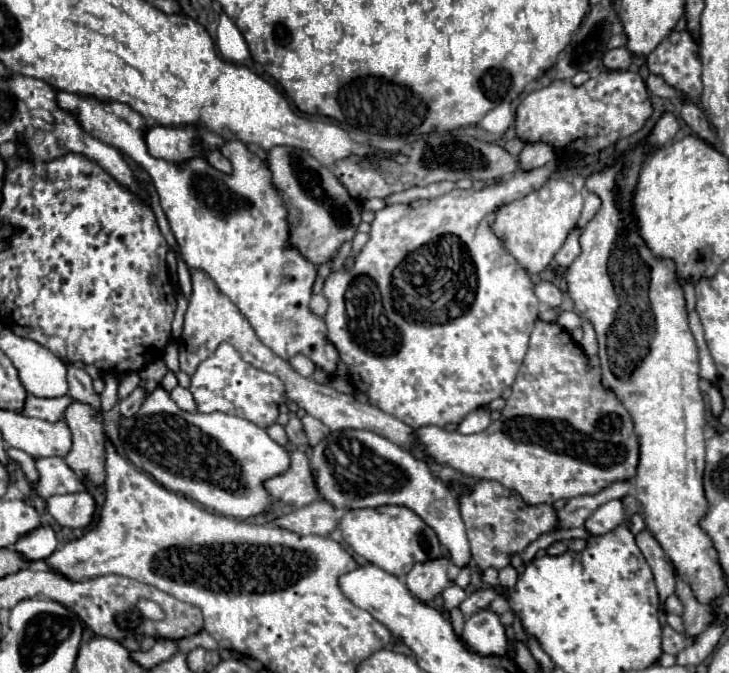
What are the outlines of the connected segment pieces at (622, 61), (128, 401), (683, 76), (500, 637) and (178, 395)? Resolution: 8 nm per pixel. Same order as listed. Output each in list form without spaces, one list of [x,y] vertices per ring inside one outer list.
[[[613,48],[603,56],[603,64],[609,70],[627,70],[631,64],[631,54],[627,48]]]
[[[135,388],[125,400],[119,402],[119,410],[121,410],[121,416],[123,418],[131,418],[137,414],[137,410],[141,408],[141,402],[145,400],[145,390],[143,388]]]
[[[687,30],[669,34],[649,56],[651,74],[659,74],[665,82],[683,92],[691,102],[699,102],[703,92],[699,46]]]
[[[483,608],[465,620],[461,634],[463,642],[477,654],[485,656],[505,656],[507,654],[507,634],[505,626],[489,608]]]
[[[175,386],[169,394],[171,394],[171,400],[173,400],[181,410],[187,410],[187,412],[195,412],[195,410],[197,410],[197,406],[195,406],[195,402],[193,402],[193,396],[191,396],[191,392],[189,392],[187,388]]]

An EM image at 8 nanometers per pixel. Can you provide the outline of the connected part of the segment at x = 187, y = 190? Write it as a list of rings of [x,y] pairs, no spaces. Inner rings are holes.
[[[57,90],[57,104],[61,110],[75,114],[77,122],[87,134],[127,154],[151,176],[151,182],[159,194],[161,208],[181,248],[181,258],[187,262],[187,266],[201,268],[211,276],[219,290],[227,294],[231,302],[247,316],[257,338],[267,348],[271,348],[273,354],[277,354],[283,360],[289,360],[295,354],[305,354],[327,374],[335,372],[339,354],[335,346],[327,340],[325,322],[309,310],[311,286],[315,282],[317,268],[309,266],[309,262],[305,262],[305,258],[301,258],[297,250],[289,250],[289,226],[285,226],[285,206],[281,206],[281,194],[273,190],[273,184],[269,182],[269,170],[259,156],[249,152],[243,142],[233,140],[221,148],[225,158],[229,158],[233,164],[233,174],[221,174],[219,170],[213,170],[213,166],[209,166],[203,158],[193,158],[185,166],[175,166],[161,158],[153,158],[147,152],[143,140],[147,128],[145,124],[143,126],[137,124],[137,112],[131,106],[111,100],[101,102],[91,96],[69,94],[63,90]]]

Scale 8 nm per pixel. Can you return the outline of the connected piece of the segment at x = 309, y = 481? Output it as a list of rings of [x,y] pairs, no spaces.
[[[301,450],[291,452],[291,468],[281,476],[271,478],[265,486],[275,500],[283,504],[293,504],[297,508],[321,498],[309,466],[309,458]]]

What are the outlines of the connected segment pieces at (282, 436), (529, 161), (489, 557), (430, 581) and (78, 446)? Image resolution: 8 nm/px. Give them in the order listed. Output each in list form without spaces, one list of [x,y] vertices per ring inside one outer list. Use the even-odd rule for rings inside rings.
[[[273,424],[271,428],[267,428],[267,434],[277,442],[277,444],[281,444],[281,446],[287,446],[287,434],[285,434],[285,428],[283,426],[279,426],[279,424]]]
[[[525,144],[525,148],[519,152],[517,162],[519,162],[519,170],[527,172],[533,168],[541,168],[549,162],[553,162],[557,158],[557,152],[547,146],[547,144]]]
[[[477,480],[477,486],[463,496],[461,496],[461,488],[455,488],[455,496],[459,500],[461,516],[463,516],[463,522],[467,528],[467,540],[471,544],[473,562],[481,570],[485,570],[485,568],[501,570],[501,568],[509,566],[513,554],[523,552],[541,534],[559,528],[555,510],[549,504],[517,508],[511,502],[511,492],[505,486],[501,486],[499,482]]]
[[[435,558],[427,562],[419,562],[411,568],[411,572],[405,576],[407,588],[417,596],[421,602],[433,600],[437,594],[441,594],[447,584],[447,558]]]
[[[73,400],[65,410],[65,422],[73,434],[73,448],[65,458],[67,466],[93,484],[105,482],[105,434],[101,412]]]

